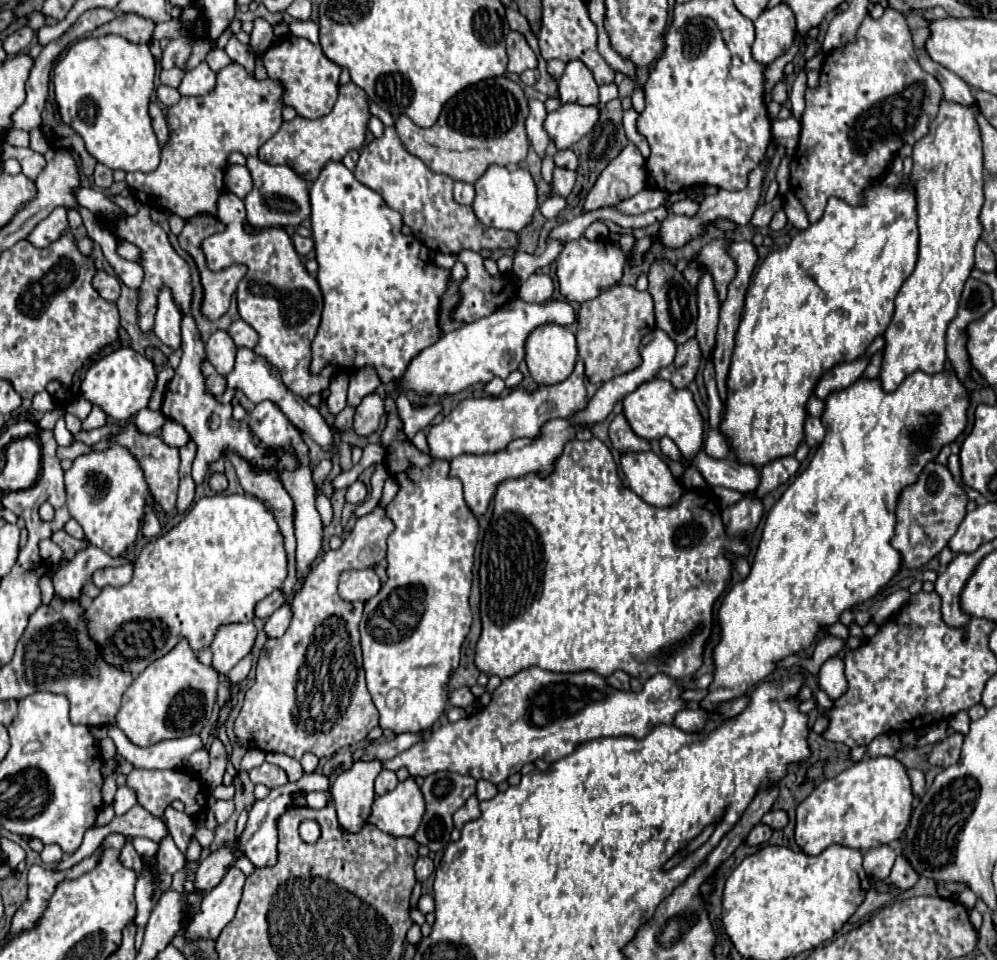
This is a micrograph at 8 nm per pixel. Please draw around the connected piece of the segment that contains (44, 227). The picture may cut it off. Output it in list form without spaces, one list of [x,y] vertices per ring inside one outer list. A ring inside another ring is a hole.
[[[56,208],[48,218],[44,218],[30,234],[28,234],[28,242],[34,248],[46,248],[50,246],[54,240],[58,240],[58,236],[68,228],[68,220],[66,220],[66,208]]]

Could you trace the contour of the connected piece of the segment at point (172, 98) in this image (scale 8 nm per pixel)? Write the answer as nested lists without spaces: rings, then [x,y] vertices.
[[[158,86],[156,88],[156,96],[160,102],[164,102],[166,106],[174,106],[178,100],[180,100],[180,94],[176,88],[170,88],[170,86]]]

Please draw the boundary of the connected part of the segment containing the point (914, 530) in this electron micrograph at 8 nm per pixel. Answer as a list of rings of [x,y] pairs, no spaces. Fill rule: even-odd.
[[[938,462],[928,464],[918,484],[908,486],[908,490],[904,490],[900,506],[896,510],[898,524],[892,546],[900,550],[902,560],[908,568],[922,568],[936,554],[940,554],[944,546],[948,546],[952,534],[956,534],[960,522],[964,520],[966,504],[968,504],[966,492],[954,482],[950,470]]]

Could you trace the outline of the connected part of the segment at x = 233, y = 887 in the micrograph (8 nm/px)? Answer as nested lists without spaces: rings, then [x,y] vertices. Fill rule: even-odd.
[[[228,868],[218,886],[214,886],[202,902],[200,914],[192,920],[192,924],[184,930],[186,940],[200,938],[216,938],[222,928],[234,918],[236,906],[244,888],[244,872],[238,868]]]

